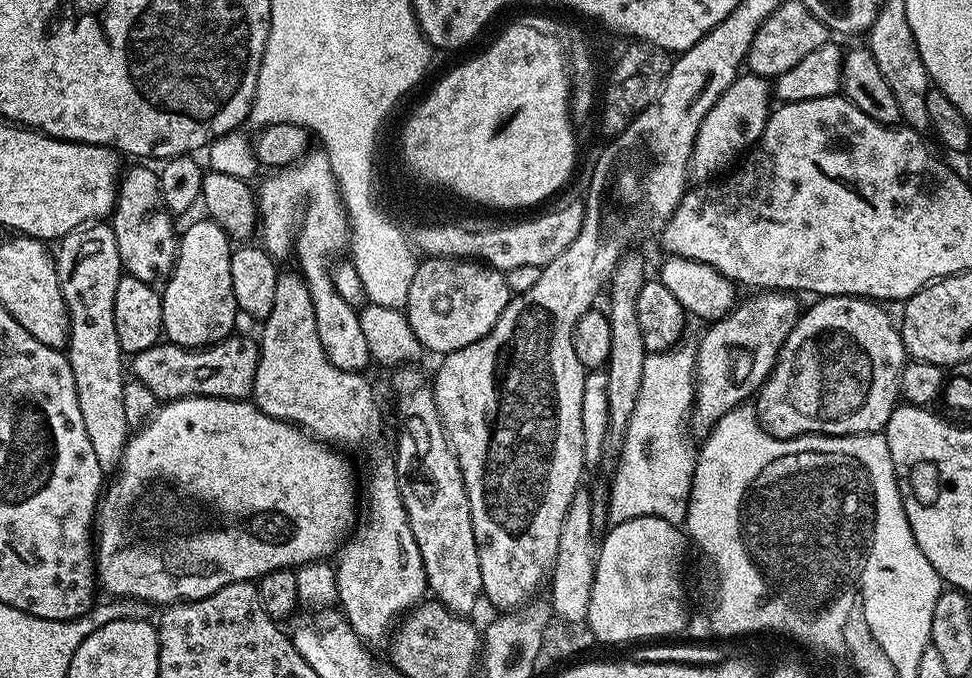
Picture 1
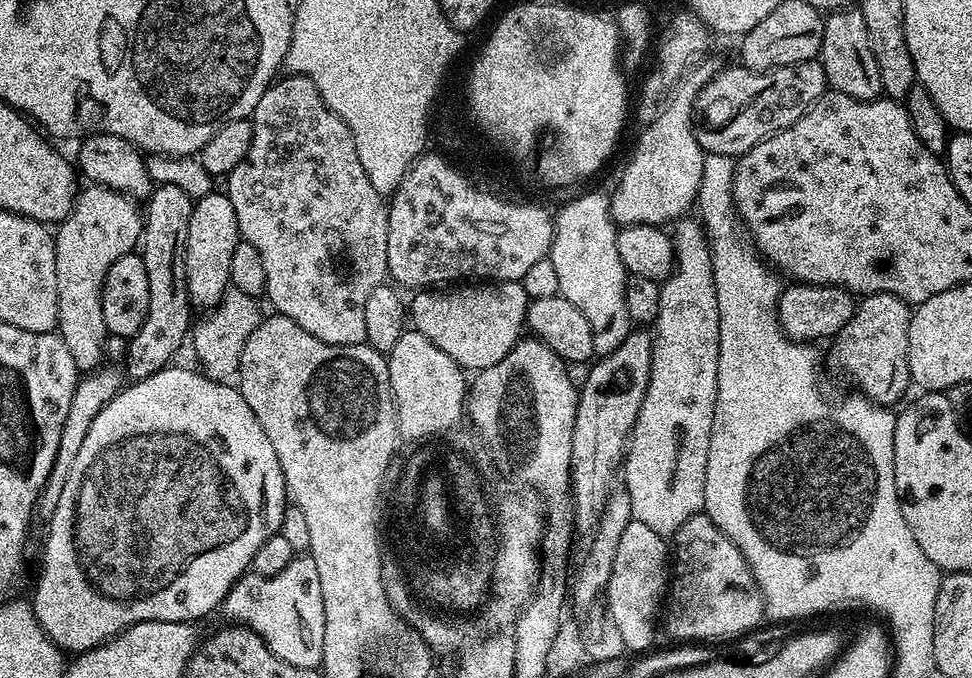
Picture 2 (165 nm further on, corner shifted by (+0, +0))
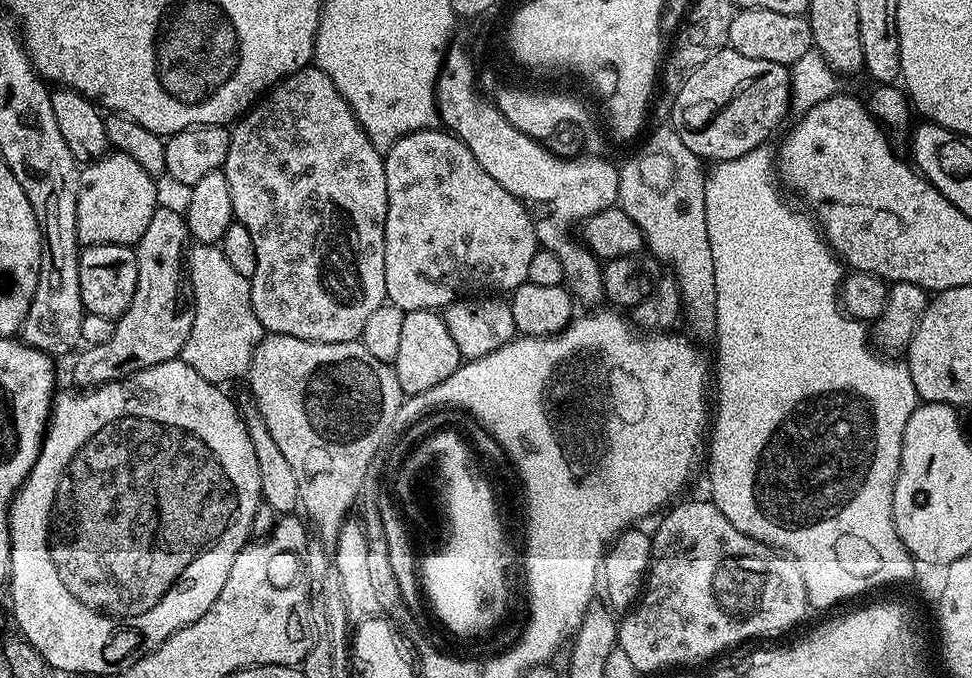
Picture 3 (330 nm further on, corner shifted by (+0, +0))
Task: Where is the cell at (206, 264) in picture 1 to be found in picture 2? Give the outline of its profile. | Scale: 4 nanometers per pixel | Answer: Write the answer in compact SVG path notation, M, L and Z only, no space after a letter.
M223 191L207 192L195 201L190 214L190 230L184 243L184 269L188 298L193 309L211 310L216 307L230 287L230 261L234 258L234 246L242 237L238 230L238 214L230 206L230 198Z

